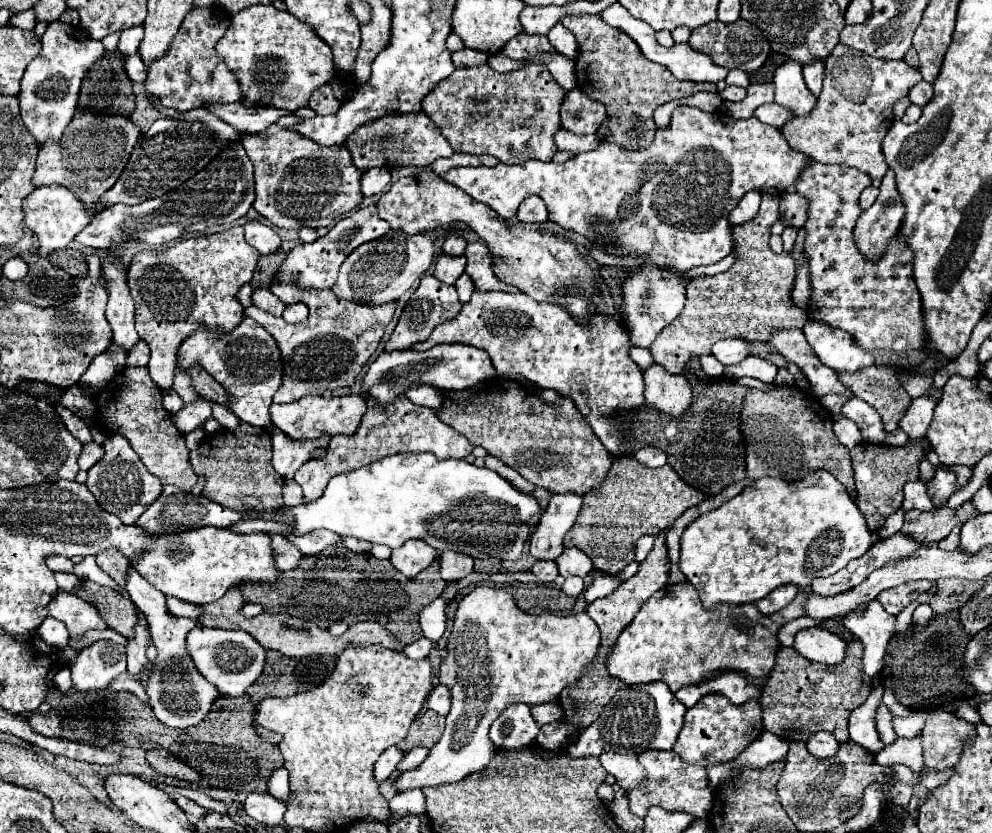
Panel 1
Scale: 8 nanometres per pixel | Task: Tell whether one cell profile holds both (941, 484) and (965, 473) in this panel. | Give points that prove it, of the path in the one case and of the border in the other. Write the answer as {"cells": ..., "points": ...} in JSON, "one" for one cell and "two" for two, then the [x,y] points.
{"cells":"two","points":[[938,468],[952,469],[956,473],[956,475],[958,476],[957,491]]}

